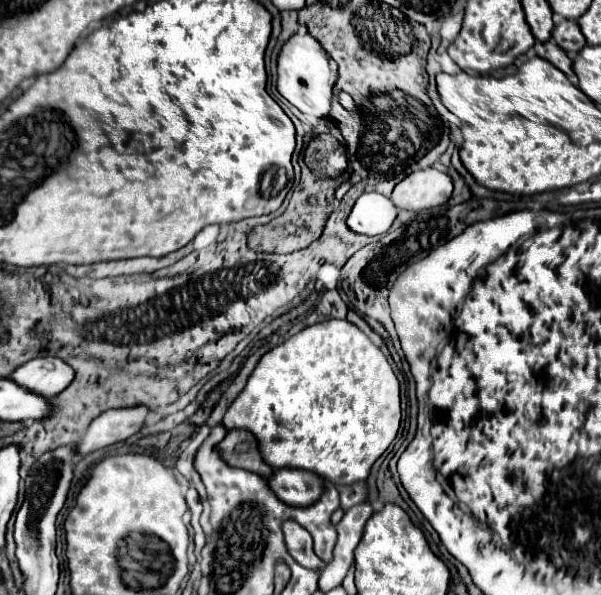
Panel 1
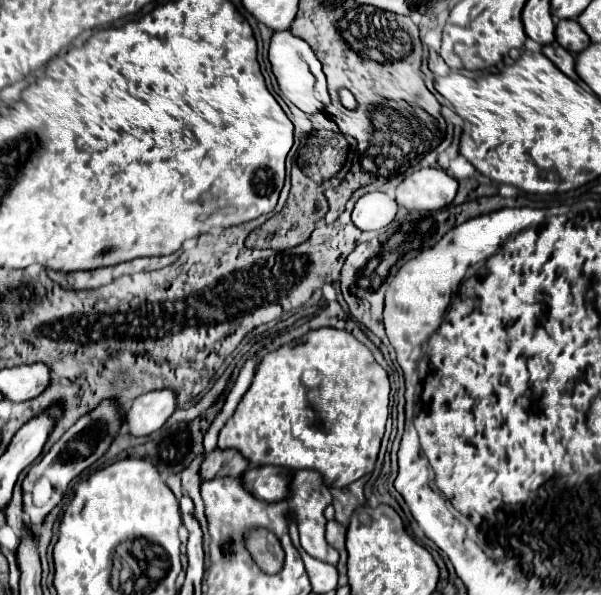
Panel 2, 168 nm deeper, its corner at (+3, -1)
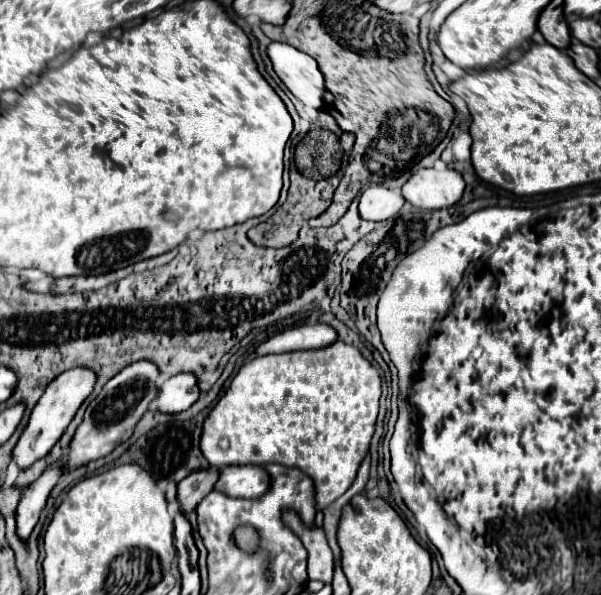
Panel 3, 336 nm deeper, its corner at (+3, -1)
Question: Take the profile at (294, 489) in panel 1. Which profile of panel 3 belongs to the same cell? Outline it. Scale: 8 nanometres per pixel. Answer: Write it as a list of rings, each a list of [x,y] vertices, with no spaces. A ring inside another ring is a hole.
[[[230,466],[220,470],[220,478],[214,486],[230,498],[258,498],[268,488],[268,474],[260,466]]]

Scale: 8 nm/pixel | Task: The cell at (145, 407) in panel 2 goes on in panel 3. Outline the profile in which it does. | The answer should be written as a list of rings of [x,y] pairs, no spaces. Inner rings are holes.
[[[182,372],[168,378],[158,392],[158,410],[160,412],[182,412],[188,410],[200,398],[198,380],[192,372]]]

